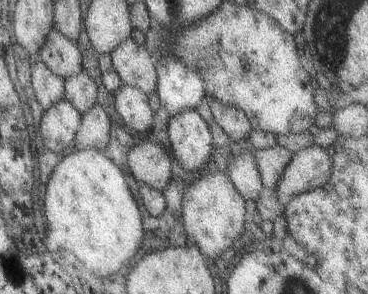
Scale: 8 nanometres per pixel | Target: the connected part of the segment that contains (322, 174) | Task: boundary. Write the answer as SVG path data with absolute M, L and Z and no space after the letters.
M311 143L292 154L281 177L277 179L274 198L285 206L294 195L321 187L329 179L331 162L327 148Z

